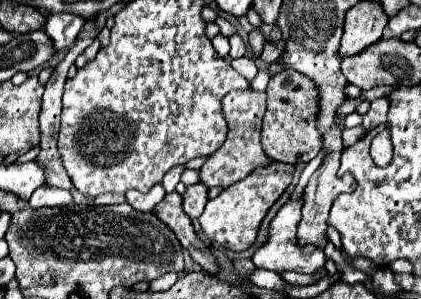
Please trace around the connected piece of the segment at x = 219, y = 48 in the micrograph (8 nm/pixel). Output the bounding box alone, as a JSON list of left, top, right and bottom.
[212,34,230,56]

